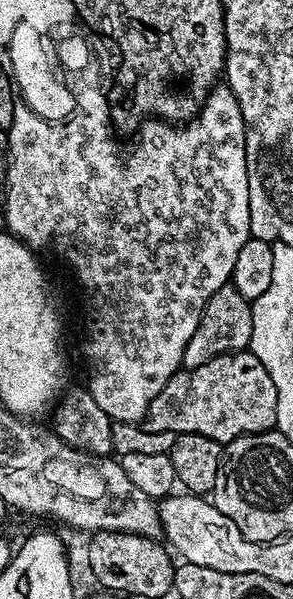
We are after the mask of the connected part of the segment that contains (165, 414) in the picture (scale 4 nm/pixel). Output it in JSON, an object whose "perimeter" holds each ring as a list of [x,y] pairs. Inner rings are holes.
{"perimeter":[[[251,350],[231,351],[228,355],[214,357],[214,361],[206,361],[206,365],[198,365],[181,369],[166,381],[162,393],[150,401],[150,409],[144,414],[142,427],[154,433],[169,430],[175,435],[198,433],[202,437],[210,437],[218,444],[226,445],[243,435],[257,435],[259,431],[271,431],[276,425],[276,390],[274,381],[270,381],[270,373],[266,373],[266,365],[254,357]]]}

